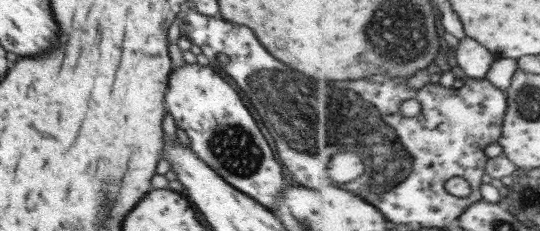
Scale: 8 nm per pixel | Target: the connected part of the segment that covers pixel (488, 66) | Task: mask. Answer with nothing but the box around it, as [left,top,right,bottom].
[457,38,496,79]

